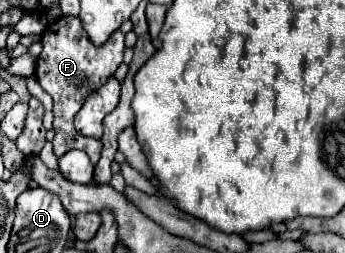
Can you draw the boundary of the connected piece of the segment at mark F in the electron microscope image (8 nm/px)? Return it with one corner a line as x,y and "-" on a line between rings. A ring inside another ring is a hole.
59,17
53,21
43,37
43,51
37,59
37,69
35,69
35,79
43,87
45,93
53,97
53,131
55,139
53,143
53,153
57,157
65,155
71,149
83,149
91,163
97,165
99,155
101,155
102,142
92,137
85,137
78,133
73,127
73,119
77,111
83,107
85,99
101,89
105,81
117,71
117,67
123,63
123,53
125,53
125,35
121,31
115,31
113,37
101,45
101,49
95,49
95,45
87,39
87,35
81,29
79,17

